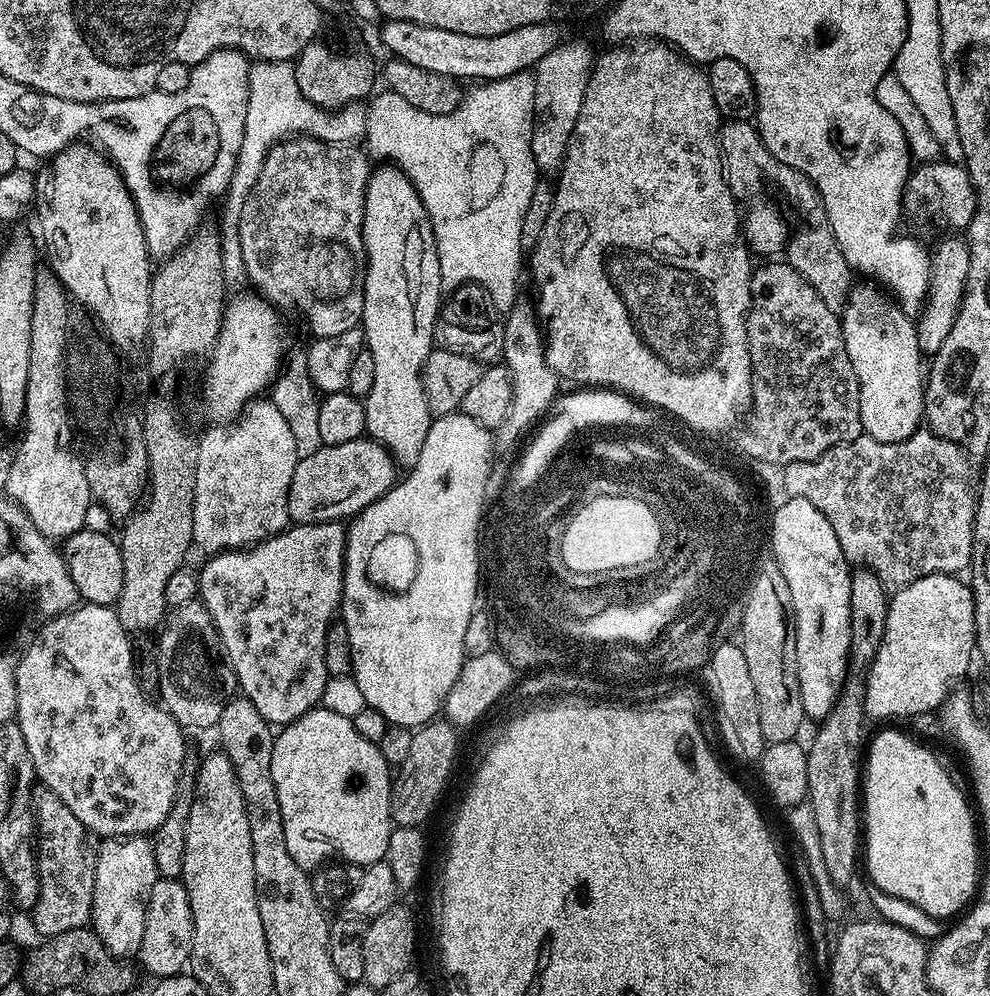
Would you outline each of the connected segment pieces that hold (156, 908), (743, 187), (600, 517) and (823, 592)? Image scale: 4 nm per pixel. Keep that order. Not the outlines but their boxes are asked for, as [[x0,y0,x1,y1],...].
[[138,876,192,978],[718,119,821,214],[564,497,657,572],[770,496,852,722]]

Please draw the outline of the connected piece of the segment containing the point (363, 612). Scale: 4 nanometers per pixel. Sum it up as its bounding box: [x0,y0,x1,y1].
[338,410,494,730]

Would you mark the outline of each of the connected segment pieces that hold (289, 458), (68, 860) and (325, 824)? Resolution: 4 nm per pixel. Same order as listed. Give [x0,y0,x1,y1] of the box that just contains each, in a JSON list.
[[192,398,297,554],[30,790,97,938],[270,706,394,870]]

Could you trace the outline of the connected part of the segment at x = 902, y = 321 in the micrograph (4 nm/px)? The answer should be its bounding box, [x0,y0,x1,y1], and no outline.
[842,283,926,442]

